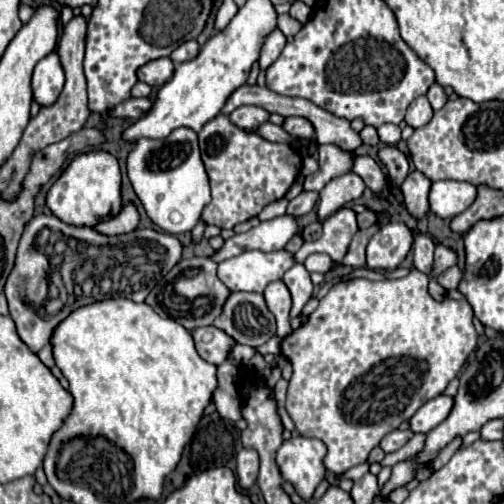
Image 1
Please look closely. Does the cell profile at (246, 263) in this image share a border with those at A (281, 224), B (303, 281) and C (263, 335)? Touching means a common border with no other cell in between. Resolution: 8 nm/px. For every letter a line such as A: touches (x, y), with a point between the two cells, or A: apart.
A: touches (250, 250)
B: touches (287, 270)
C: touches (247, 291)

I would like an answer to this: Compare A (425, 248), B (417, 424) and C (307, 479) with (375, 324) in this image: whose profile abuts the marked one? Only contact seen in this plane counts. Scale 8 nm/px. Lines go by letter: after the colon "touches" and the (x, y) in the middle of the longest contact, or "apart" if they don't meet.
A: touches (421, 270)
B: touches (429, 400)
C: touches (319, 440)

